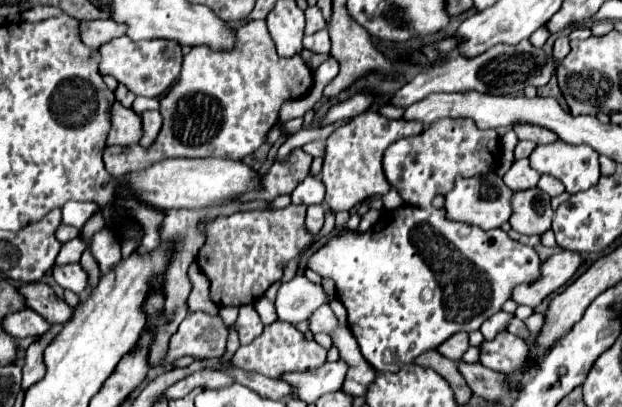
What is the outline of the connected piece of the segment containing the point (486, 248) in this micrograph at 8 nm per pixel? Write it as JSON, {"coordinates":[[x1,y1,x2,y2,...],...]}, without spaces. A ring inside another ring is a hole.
{"coordinates":[[403,204,395,210,385,210,377,224,363,234,347,232,329,238,325,246,311,254,307,266,335,282,337,298,347,308,349,328,365,360,379,372,397,372,401,364,409,364,425,350,437,348,455,332,479,330,489,316,501,310,517,284,529,284,539,278,541,260,531,246,513,242,501,228,485,232,477,226,447,220,445,210],[425,290,431,292,429,300,423,298],[387,352,393,354,391,364,385,364]]}

